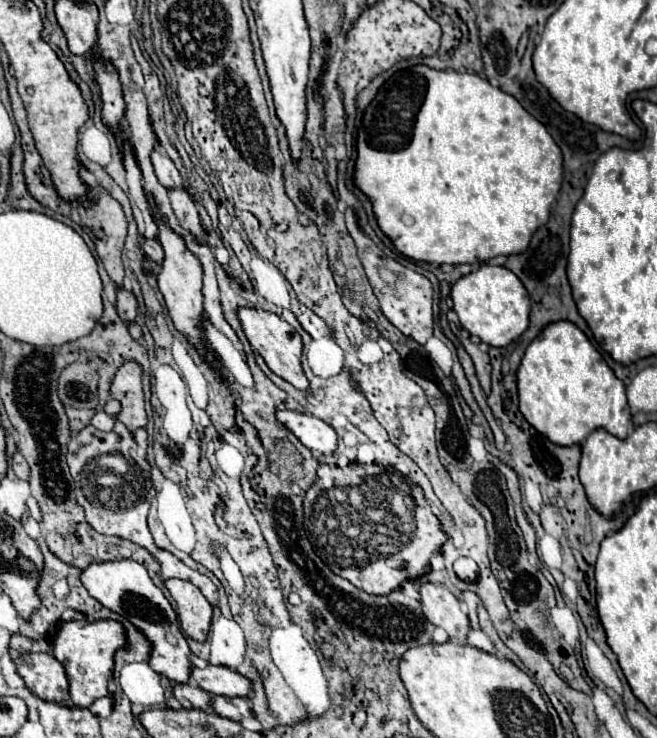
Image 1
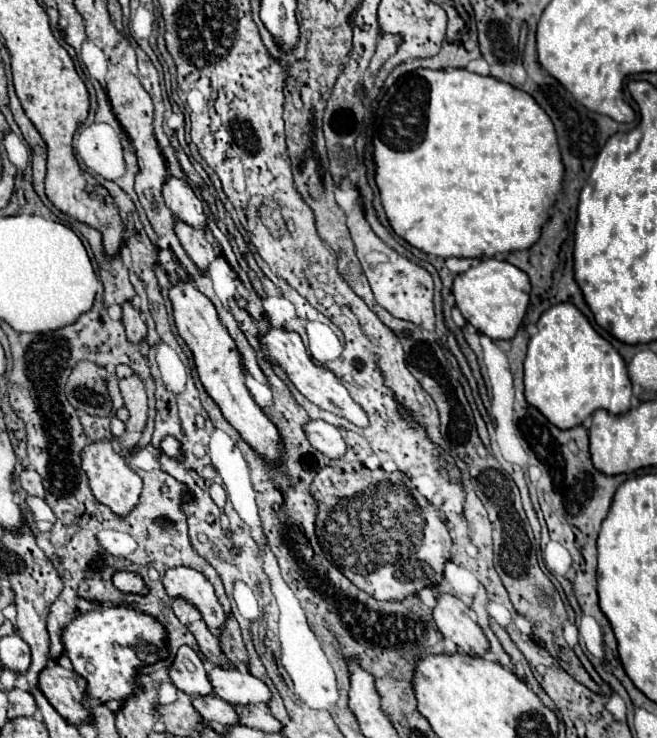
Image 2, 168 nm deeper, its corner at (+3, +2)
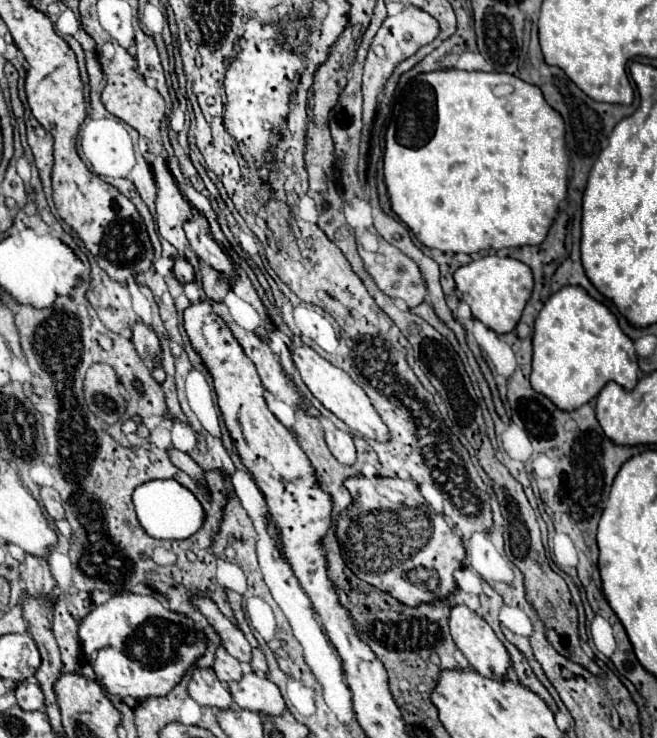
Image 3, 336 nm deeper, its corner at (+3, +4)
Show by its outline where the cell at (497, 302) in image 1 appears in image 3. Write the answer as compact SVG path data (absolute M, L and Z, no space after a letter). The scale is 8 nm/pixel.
M494 253L461 265L453 277L463 301L471 307L475 319L479 319L483 325L487 325L499 335L515 329L533 289L533 275L525 263Z

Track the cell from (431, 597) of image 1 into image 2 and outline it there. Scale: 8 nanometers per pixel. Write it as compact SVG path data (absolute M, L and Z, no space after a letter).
M447 593L437 595L433 619L443 637L449 637L467 655L479 657L489 649L481 627L475 621L471 621L469 607L461 599Z

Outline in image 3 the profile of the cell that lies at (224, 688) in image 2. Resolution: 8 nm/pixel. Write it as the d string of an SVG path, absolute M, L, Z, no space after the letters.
M255 673L243 675L239 683L235 681L229 685L229 691L241 709L267 715L283 715L287 711L279 687L267 677L259 677Z

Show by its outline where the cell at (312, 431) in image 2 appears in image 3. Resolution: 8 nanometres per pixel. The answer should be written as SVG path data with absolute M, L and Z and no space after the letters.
M333 429L333 431L325 433L325 441L327 441L333 457L339 463L343 463L343 465L353 465L355 463L357 453L355 453L355 445L353 445L353 435L351 433Z

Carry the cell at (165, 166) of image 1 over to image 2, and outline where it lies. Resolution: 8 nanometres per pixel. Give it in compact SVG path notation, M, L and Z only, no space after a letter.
M167 175L165 183L163 183L163 197L165 197L167 207L173 211L175 217L179 217L181 221L185 221L193 227L205 225L203 205L195 197L193 189L185 183L185 179Z

